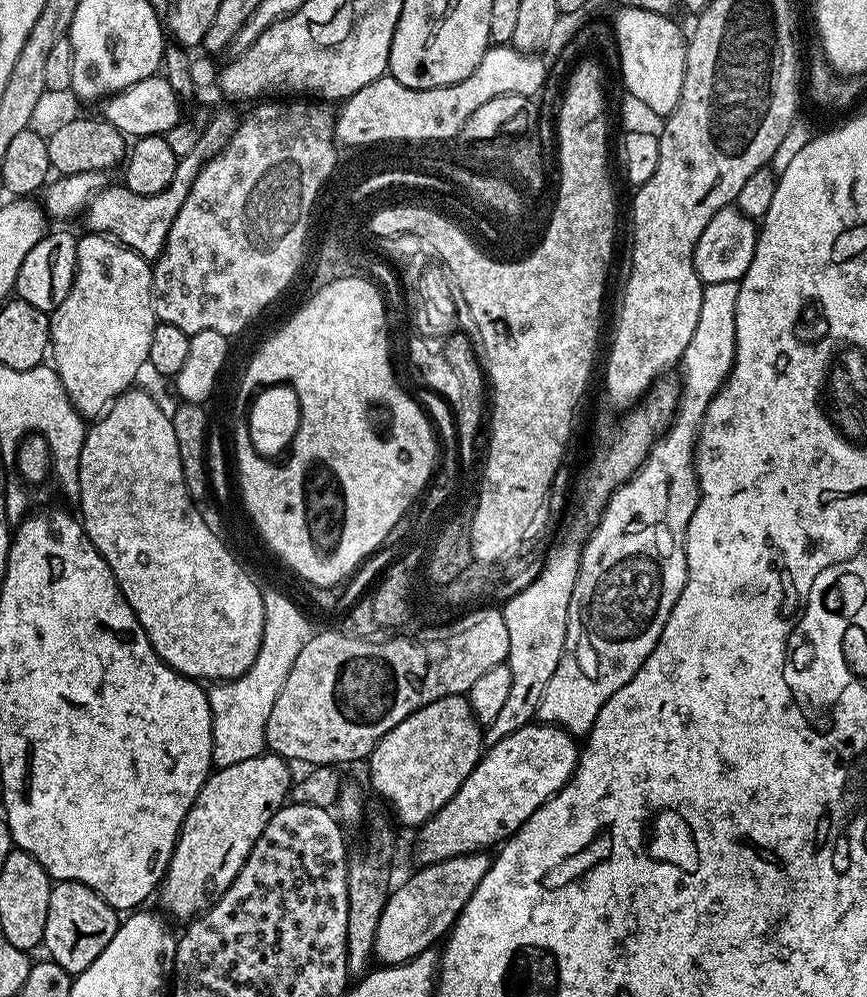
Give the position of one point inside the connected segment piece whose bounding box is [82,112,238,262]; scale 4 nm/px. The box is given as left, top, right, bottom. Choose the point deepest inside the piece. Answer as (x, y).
(141, 223)

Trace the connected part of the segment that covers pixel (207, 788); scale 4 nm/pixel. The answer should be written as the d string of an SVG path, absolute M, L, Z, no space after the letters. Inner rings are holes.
M261 754L246 758L246 762L234 762L234 766L216 768L209 775L182 822L174 854L158 889L163 911L173 921L191 921L232 885L254 842L289 799L294 775L288 768L289 761L283 756Z

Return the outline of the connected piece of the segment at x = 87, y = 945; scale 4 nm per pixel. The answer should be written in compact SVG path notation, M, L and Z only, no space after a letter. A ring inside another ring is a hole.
M62 880L52 885L42 948L62 970L78 974L110 946L110 938L114 938L117 927L117 909L111 908L90 886L77 880Z

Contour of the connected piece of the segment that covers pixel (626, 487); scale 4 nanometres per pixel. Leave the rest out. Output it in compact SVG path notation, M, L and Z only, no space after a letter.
M734 281L714 282L705 284L704 293L702 294L702 311L698 314L698 326L694 330L694 338L690 338L690 346L686 346L682 369L684 368L684 380L682 379L682 395L680 404L676 407L676 416L672 420L672 425L668 427L667 432L657 440L656 445L650 449L648 456L644 459L644 464L640 467L625 484L616 489L616 493L608 499L608 505L604 507L604 513L600 516L600 521L591 529L592 537L588 541L583 541L582 551L580 553L580 569L578 570L578 582L574 582L574 594L570 598L570 610L568 611L568 629L566 630L566 642L564 643L564 653L558 662L558 670L554 670L554 678L546 686L546 694L542 694L540 703L539 719L545 724L551 724L557 728L565 728L571 736L577 738L587 737L591 732L594 722L598 718L598 710L608 699L646 662L646 658L654 650L656 643L660 641L662 630L670 618L672 608L678 602L682 590L688 581L688 567L686 566L686 550L684 549L684 531L688 529L690 518L700 501L700 483L696 481L696 438L700 427L704 424L704 415L710 406L710 402L720 393L724 387L728 376L732 372L732 364L736 361L736 307L738 306L739 283Z

